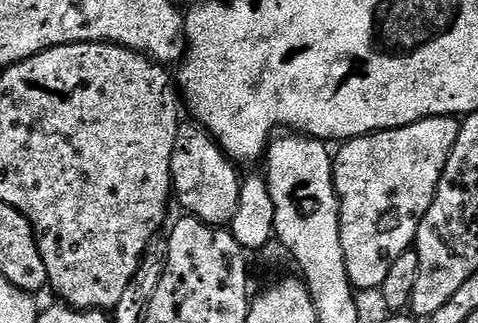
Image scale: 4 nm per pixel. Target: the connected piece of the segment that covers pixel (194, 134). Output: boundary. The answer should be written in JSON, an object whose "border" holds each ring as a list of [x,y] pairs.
{"border":[[[195,120],[181,121],[178,128],[178,136],[174,136],[174,156],[170,156],[170,168],[172,169],[172,189],[175,197],[180,197],[180,202],[185,206],[191,217],[202,220],[211,226],[227,227],[234,220],[240,203],[240,188],[242,174],[239,174],[237,163],[225,154],[212,133],[205,126]]]}

